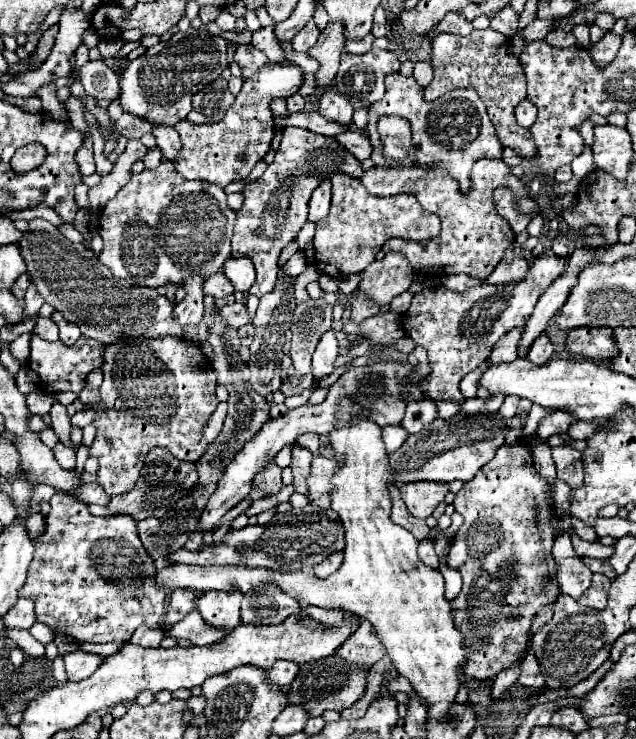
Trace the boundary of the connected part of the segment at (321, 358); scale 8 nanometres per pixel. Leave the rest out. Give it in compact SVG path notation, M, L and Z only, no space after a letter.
M331 328L331 330L327 330L321 336L321 340L319 340L319 344L317 344L315 352L313 352L313 364L311 364L311 368L313 368L315 380L321 380L321 378L325 378L325 376L329 376L333 372L333 368L335 368L333 364L335 364L337 356L339 354L337 354L335 330Z

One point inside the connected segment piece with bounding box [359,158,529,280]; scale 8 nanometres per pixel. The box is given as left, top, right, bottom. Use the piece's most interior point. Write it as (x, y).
(473, 239)

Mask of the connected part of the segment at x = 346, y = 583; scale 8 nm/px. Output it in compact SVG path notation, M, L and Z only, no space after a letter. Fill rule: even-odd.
M361 420L355 426L331 432L329 438L335 458L343 460L343 466L337 468L331 482L331 508L345 526L345 558L335 574L329 578L315 578L315 574L309 574L307 570L281 572L261 566L171 564L157 572L159 584L167 590L239 590L247 594L253 588L271 582L291 598L301 600L303 606L309 604L329 610L343 606L373 624L375 634L383 642L399 676L405 676L417 696L425 700L429 716L443 720L455 706L455 696L461 686L459 674L471 652L471 648L465 646L461 630L453 622L451 600L445 598L443 574L419 560L417 538L391 520L387 484L397 480L387 468L389 454L381 440L381 428L371 420Z

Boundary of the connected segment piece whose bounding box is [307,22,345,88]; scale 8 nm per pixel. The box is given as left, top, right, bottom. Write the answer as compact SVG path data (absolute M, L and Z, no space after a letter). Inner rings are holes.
M327 24L327 28L321 32L315 46L307 50L311 58L319 62L317 74L315 74L315 86L325 88L333 82L335 70L339 68L339 54L343 50L345 36L343 36L343 24Z

